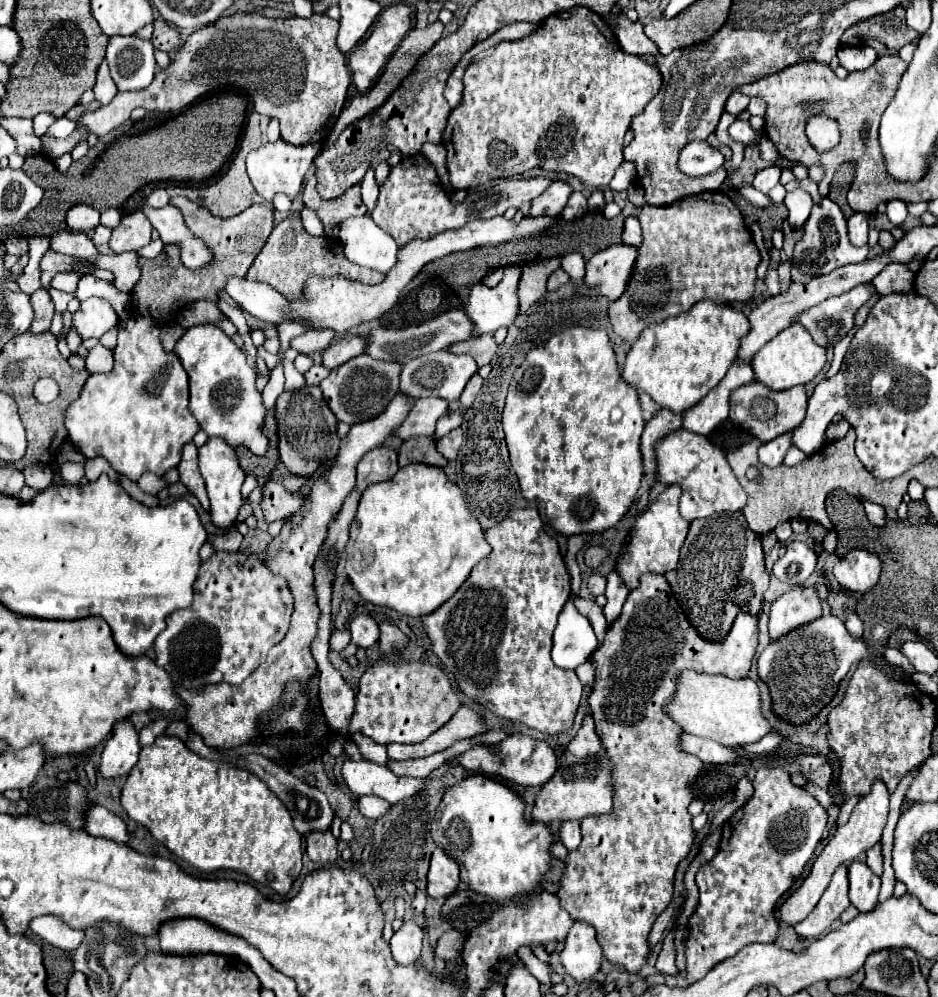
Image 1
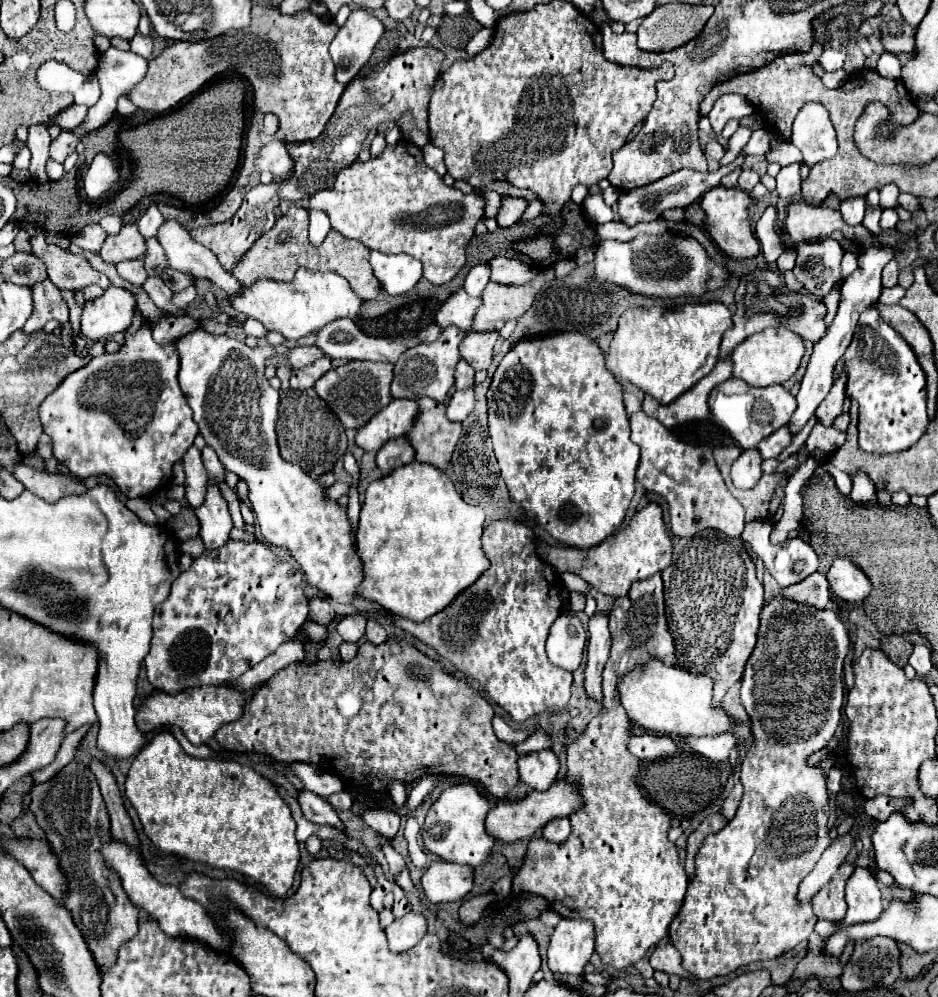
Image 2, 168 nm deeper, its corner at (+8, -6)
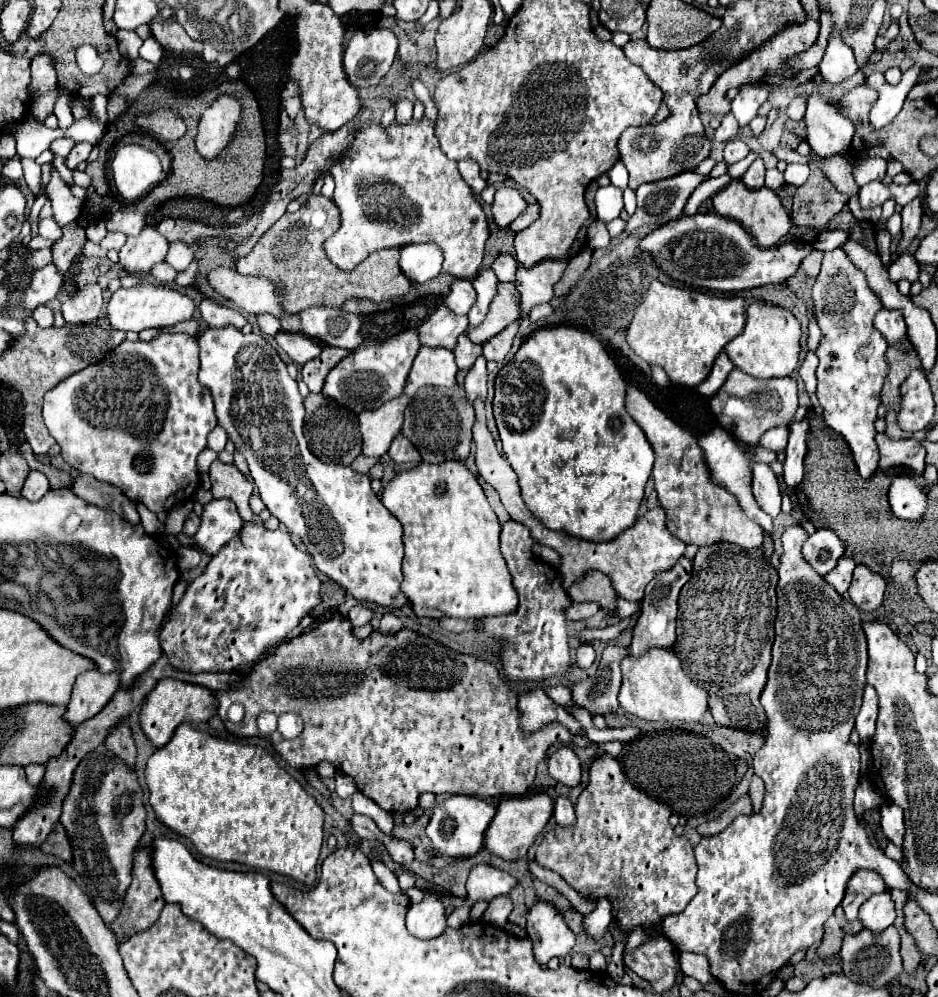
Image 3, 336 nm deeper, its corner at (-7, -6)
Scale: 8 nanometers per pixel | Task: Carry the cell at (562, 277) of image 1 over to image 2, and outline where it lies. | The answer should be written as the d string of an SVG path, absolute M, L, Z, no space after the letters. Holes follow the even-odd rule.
M496 256L488 262L490 280L498 284L526 284L536 276L536 270L516 258Z

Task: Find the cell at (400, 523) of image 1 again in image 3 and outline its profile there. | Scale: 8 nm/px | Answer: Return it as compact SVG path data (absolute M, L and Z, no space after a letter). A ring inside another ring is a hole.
M447 460L441 464L419 464L411 470L399 472L383 490L381 494L381 502L383 506L401 522L403 526L403 546L405 546L405 558L403 558L403 582L401 582L401 592L409 598L409 602L415 606L415 614L417 616L427 616L427 618L475 618L475 616L503 616L503 614L511 614L517 608L517 592L513 588L513 576L499 552L499 532L501 532L501 524L495 516L495 512L491 510L483 488L479 486L477 478L457 460Z

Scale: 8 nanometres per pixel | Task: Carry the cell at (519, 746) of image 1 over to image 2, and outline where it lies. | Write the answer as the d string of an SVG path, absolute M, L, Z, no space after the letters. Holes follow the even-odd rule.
M552 750L530 752L518 760L520 780L524 780L534 790L546 790L558 776L558 758Z

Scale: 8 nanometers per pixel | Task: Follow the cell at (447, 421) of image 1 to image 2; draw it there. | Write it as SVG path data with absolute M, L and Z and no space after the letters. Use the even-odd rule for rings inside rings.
M470 384L466 390L456 390L448 402L446 414L454 422L466 420L474 410L474 384Z

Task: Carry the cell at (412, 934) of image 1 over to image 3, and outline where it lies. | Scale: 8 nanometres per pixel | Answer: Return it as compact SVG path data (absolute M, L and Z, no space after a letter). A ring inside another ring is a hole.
M431 896L407 912L407 930L419 940L431 940L447 930L447 916L443 904Z

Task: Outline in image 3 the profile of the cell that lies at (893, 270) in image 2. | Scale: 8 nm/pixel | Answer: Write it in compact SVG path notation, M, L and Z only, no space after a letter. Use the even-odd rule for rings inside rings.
M901 254L901 258L897 262L893 262L893 268L889 268L889 276L891 276L893 282L909 280L913 283L917 280L919 272L920 267L913 254Z

